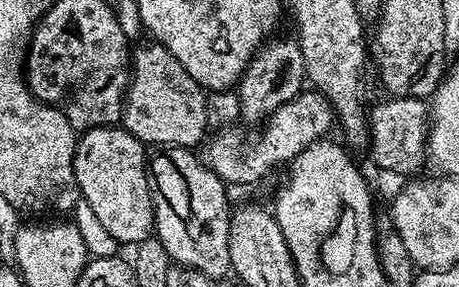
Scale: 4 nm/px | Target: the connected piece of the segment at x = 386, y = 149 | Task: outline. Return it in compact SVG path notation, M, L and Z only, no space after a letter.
M415 96L385 98L382 104L368 109L369 143L373 160L389 172L417 172L427 160L427 141L429 125L427 123L427 104L424 99Z

